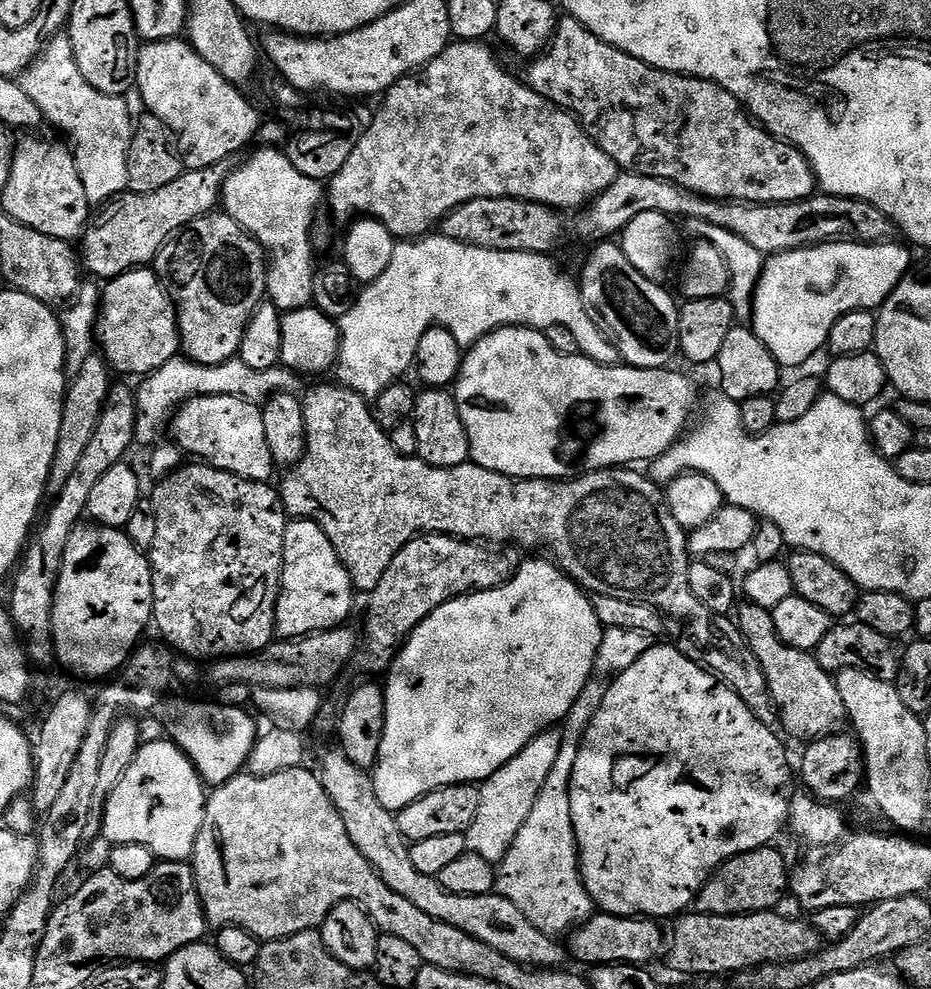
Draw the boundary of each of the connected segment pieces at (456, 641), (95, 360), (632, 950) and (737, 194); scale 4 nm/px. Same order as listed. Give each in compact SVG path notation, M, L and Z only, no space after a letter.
M551 559L528 560L521 563L512 580L507 580L501 588L491 588L485 592L469 592L456 600L447 600L438 610L434 610L424 621L412 631L411 636L404 641L396 661L386 673L388 684L384 688L386 698L386 730L382 734L382 750L375 768L370 775L374 782L374 794L378 794L378 802L386 806L393 814L401 812L410 802L422 798L439 788L455 784L475 784L490 779L510 758L520 753L535 736L555 729L570 714L578 694L593 679L596 672L598 650L602 646L602 638L606 629L598 622L598 614L594 610L589 593L581 588L576 581L571 580L565 572Z
M93 354L90 358L86 358L82 370L78 370L78 374L71 377L64 394L62 427L58 430L58 448L54 450L54 462L50 466L48 475L49 493L60 492L62 486L66 486L66 481L70 479L70 474L74 474L74 466L78 466L90 438L94 438L94 430L98 430L104 403L113 383L114 373L100 354Z
M608 912L593 914L585 924L581 924L567 937L566 948L576 960L581 960L587 966L598 964L639 964L641 966L651 965L651 960L656 960L665 955L666 932L659 928L657 921L652 918L633 918L630 916L611 916Z
M565 15L557 23L551 44L548 45L543 54L535 57L529 64L532 65L528 68L528 76L526 75L528 87L533 88L538 94L551 100L553 104L563 108L565 112L575 113L584 131L588 133L588 137L616 163L617 169L669 180L694 194L706 197L707 200L738 200L745 204L789 204L790 202L806 200L817 191L818 185L814 170L808 159L801 154L799 148L786 143L784 140L776 139L775 136L766 131L764 127L752 119L749 109L740 103L737 96L730 94L722 86L715 84L713 80L700 80L696 76L683 76L681 72L658 70L654 66L602 42L602 38L595 36L589 28L582 26L582 22L578 22L572 16Z

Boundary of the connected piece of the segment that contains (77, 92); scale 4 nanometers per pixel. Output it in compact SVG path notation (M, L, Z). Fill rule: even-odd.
M67 34L47 41L43 52L22 73L18 82L38 105L38 110L50 114L51 119L53 116L57 126L64 128L65 134L69 136L67 139L89 205L103 206L127 192L128 155L134 131L132 108L127 104L127 99L117 98L114 94L102 94L102 90L94 90L94 86L82 78L82 70L78 70L78 62L74 62L74 46L70 46Z

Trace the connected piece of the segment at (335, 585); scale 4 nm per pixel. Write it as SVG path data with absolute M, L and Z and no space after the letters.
M289 519L284 535L284 572L276 603L276 636L299 638L341 627L352 612L352 596L350 574L322 526L312 520Z

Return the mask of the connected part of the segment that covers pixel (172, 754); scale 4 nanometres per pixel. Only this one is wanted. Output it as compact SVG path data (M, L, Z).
M167 738L153 744L145 744L138 750L130 770L122 774L122 782L118 782L115 790L108 795L104 807L103 839L108 839L109 845L112 846L118 844L146 846L160 862L191 861L196 835L198 830L202 830L205 803L206 785L200 779L200 774L190 762L188 755L177 744L173 744Z

